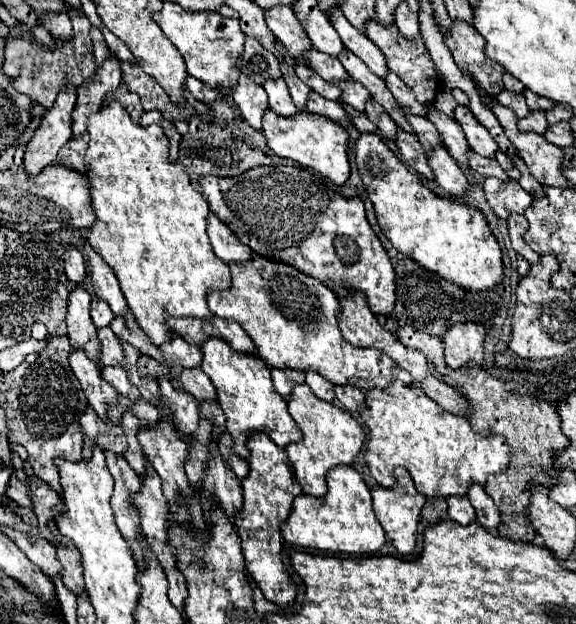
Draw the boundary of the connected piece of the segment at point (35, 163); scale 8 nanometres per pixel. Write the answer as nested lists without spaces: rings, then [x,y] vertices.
[[[65,86],[65,90],[57,94],[55,104],[41,118],[39,128],[29,140],[23,166],[31,176],[39,174],[49,164],[55,164],[59,148],[65,146],[73,136],[71,112],[75,106],[75,94],[77,90],[73,90],[73,86]]]

